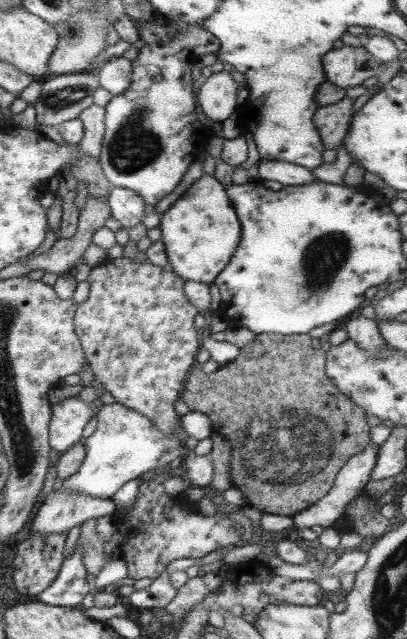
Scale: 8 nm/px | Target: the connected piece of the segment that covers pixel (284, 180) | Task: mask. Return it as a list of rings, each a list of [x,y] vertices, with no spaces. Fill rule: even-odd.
[[[284,161],[258,162],[258,177],[263,180],[276,180],[283,186],[298,186],[318,181],[310,169]]]

